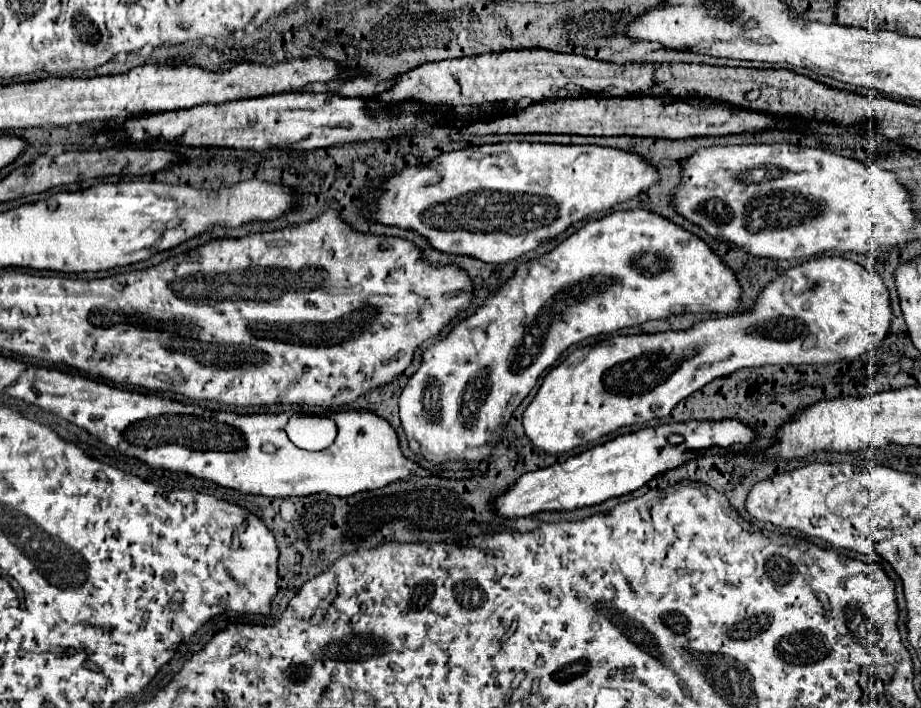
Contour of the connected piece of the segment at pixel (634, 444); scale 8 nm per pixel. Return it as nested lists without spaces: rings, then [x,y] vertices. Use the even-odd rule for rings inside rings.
[[[739,421],[669,423],[643,429],[637,433],[619,435],[613,441],[591,447],[581,455],[569,457],[565,463],[557,463],[547,469],[529,471],[521,475],[515,483],[507,487],[503,495],[495,499],[495,511],[503,519],[517,519],[517,517],[531,517],[541,511],[571,511],[591,507],[611,497],[619,497],[639,489],[655,475],[675,469],[687,459],[695,459],[699,451],[707,451],[709,447],[731,447],[733,443],[749,443],[753,437],[755,433]],[[671,435],[681,435],[683,443],[671,445],[669,443]]]

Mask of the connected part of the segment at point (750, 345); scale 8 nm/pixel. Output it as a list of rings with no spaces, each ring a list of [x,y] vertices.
[[[819,257],[801,263],[777,281],[769,283],[755,307],[731,317],[705,319],[695,329],[665,331],[655,335],[615,335],[597,345],[575,349],[563,363],[553,367],[523,413],[523,427],[529,441],[545,453],[557,455],[593,443],[625,425],[649,423],[667,417],[673,407],[717,377],[743,367],[761,365],[833,365],[855,361],[873,345],[883,343],[891,329],[889,291],[879,275],[845,257]]]

